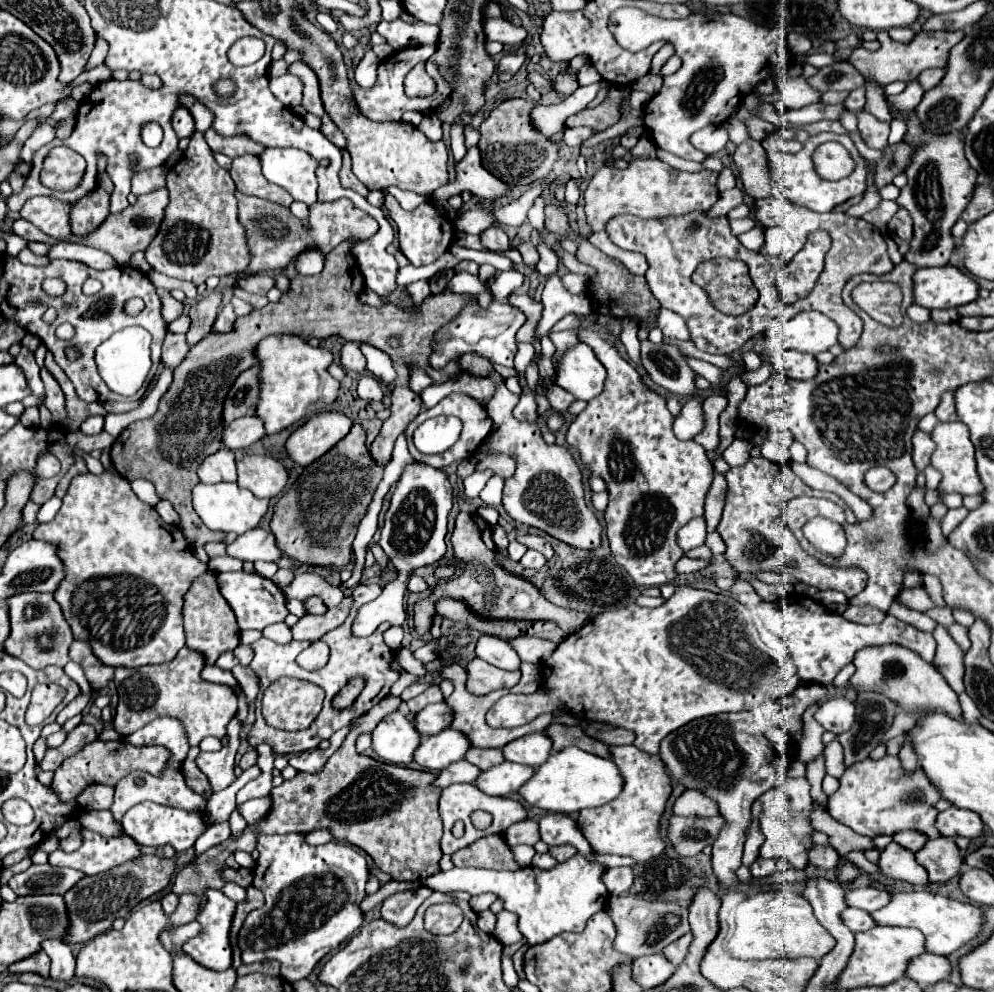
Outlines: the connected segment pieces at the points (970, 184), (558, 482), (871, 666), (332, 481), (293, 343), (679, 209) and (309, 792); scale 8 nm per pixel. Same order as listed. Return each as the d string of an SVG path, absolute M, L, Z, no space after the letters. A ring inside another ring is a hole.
M915 109L906 114L906 122L907 132L904 140L914 142L920 148L918 154L912 158L910 166L906 168L908 184L902 188L896 200L896 204L904 206L914 220L914 238L910 240L910 250L904 260L914 264L916 268L946 266L954 250L950 228L960 218L972 198L972 190L976 186L976 170L972 170L964 158L962 132L946 136L922 132Z
M494 372L492 378L498 382L498 390L494 398L488 402L486 412L492 418L494 428L490 436L480 444L474 456L476 460L484 460L488 456L494 456L494 452L504 452L514 458L516 472L504 484L502 506L506 514L514 522L534 526L572 548L580 548L580 550L600 548L602 524L598 522L594 512L586 506L582 470L574 460L572 452L566 446L558 446L558 444L548 446L540 436L538 424L516 420L512 410L518 404L518 396L506 390L504 380L498 372Z
M884 644L862 648L854 656L854 666L856 672L850 678L850 682L856 686L856 690L878 690L888 698L894 698L894 702L898 702L906 710L928 708L930 712L944 710L952 718L962 716L958 696L952 692L942 674L930 662L922 660L914 650L908 650L906 646Z
M354 424L350 432L324 456L306 466L306 470L298 476L292 488L276 502L274 516L270 522L272 534L276 538L278 548L294 562L322 568L344 568L352 560L352 542L358 530L360 520L366 516L368 506L374 498L374 492L382 480L384 468L372 458L366 446L366 432L360 424Z
M272 334L258 342L256 356L260 366L260 400L256 404L256 416L264 422L266 434L276 434L298 424L334 402L340 382L326 370L332 362L332 353L322 345L314 348L296 334Z
M634 158L626 170L600 168L584 192L588 226L592 232L604 230L608 218L618 214L634 214L640 218L664 218L670 214L686 214L696 208L710 210L718 202L718 176L720 172L714 170L676 170L658 158Z
M388 695L368 714L354 718L346 740L330 756L330 760L326 760L320 772L298 772L296 778L272 788L272 808L258 824L246 826L238 839L230 837L180 868L174 886L176 894L192 892L200 896L200 911L206 904L207 888L221 889L224 882L234 882L243 888L250 886L253 882L252 870L228 868L226 859L236 850L252 852L256 848L258 834L308 834L312 830L328 830L334 840L362 848L382 872L392 876L392 880L422 880L436 874L440 870L438 860L442 858L442 820L438 814L438 794L442 790L430 786L436 774L390 766L356 752L356 738L372 732L378 720L398 710L400 704L402 698Z

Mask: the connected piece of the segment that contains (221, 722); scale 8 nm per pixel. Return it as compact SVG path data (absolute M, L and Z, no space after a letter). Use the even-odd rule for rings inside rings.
M182 648L178 652L178 656L172 662L166 664L158 664L158 666L142 666L142 668L118 668L114 672L114 684L118 686L118 712L114 716L114 728L120 736L130 736L134 734L134 730L144 728L148 722L156 720L156 718L178 718L186 730L188 736L188 744L190 746L198 746L202 738L206 736L216 736L216 738L224 738L226 736L226 726L228 722L234 718L236 714L236 696L228 686L218 686L218 684L208 684L200 678L200 670L204 668L204 658L202 654L190 650L190 648Z

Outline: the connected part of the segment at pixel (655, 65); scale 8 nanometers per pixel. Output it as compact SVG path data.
M671 43L664 45L653 57L650 74L661 76L660 69L663 64L675 53L674 46Z

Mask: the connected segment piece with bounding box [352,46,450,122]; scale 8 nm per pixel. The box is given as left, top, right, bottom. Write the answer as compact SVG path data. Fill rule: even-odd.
M412 46L412 48L406 48L406 50L400 50L396 54L392 54L390 58L382 60L380 66L378 66L378 78L376 78L376 84L372 88L362 88L362 86L354 86L352 88L352 94L354 94L354 100L360 108L360 112L366 116L366 118L372 118L372 120L378 120L378 122L384 122L384 120L400 120L404 112L408 110L416 110L416 112L422 112L422 114L428 114L428 112L434 112L438 108L438 104L442 104L442 100L448 96L448 86L442 82L442 78L436 80L436 92L432 96L426 96L426 98L410 98L404 94L404 78L406 74L422 60L422 62L428 62L428 58L434 54L434 46Z

